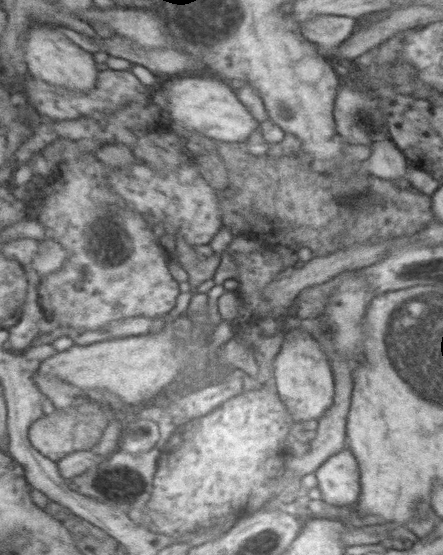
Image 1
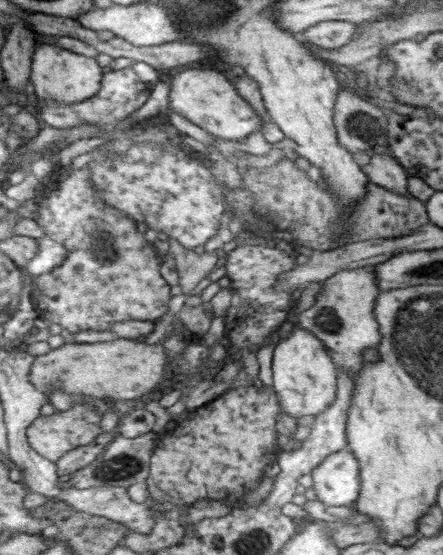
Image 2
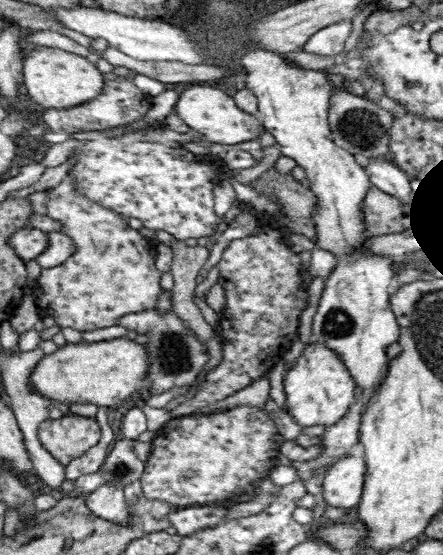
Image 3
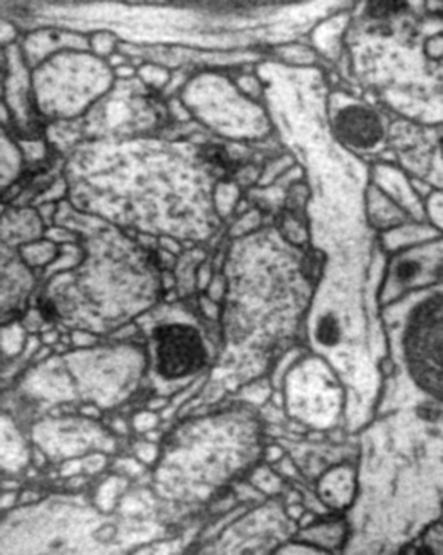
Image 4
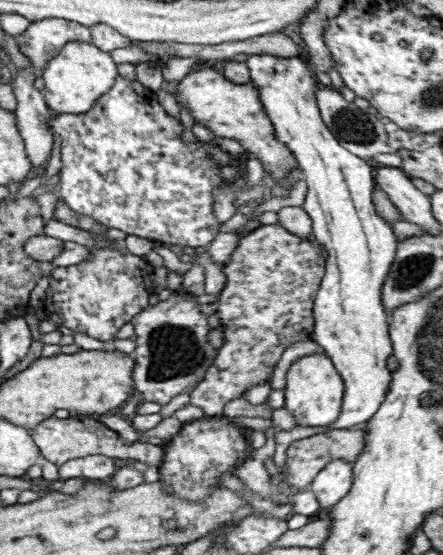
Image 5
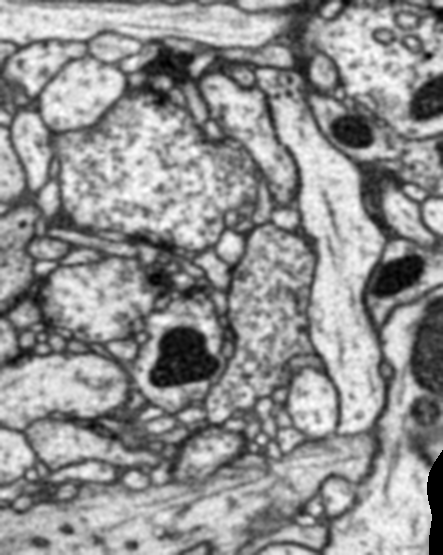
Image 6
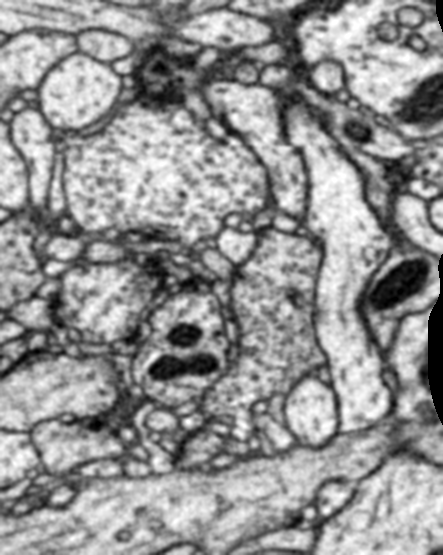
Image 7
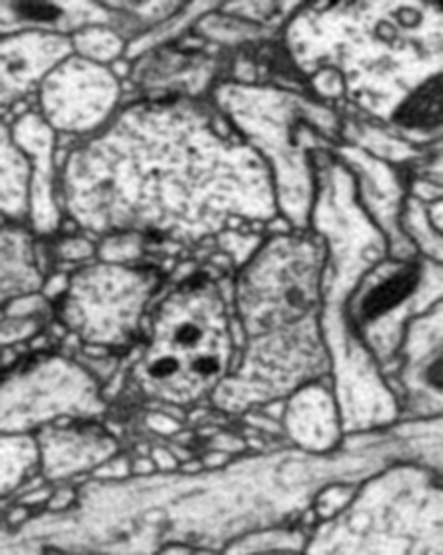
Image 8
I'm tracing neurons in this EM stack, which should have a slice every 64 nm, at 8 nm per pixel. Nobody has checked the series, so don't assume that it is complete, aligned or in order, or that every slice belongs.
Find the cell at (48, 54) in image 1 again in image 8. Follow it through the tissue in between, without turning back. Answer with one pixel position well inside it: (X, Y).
(77, 97)

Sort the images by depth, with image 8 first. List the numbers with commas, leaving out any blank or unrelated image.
8, 7, 6, 5, 4, 3, 2, 1

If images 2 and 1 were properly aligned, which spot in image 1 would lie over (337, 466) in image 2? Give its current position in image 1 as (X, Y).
(338, 468)

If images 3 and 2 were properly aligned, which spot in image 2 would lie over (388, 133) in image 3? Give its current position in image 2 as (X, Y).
(390, 136)

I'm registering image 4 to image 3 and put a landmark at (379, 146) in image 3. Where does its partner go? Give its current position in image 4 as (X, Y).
(377, 142)

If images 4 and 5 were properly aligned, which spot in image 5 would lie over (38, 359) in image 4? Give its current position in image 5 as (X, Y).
(41, 360)

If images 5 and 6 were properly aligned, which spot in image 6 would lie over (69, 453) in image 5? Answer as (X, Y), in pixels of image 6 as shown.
(66, 455)

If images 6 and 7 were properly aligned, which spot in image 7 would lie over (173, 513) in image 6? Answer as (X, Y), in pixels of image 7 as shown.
(166, 505)

